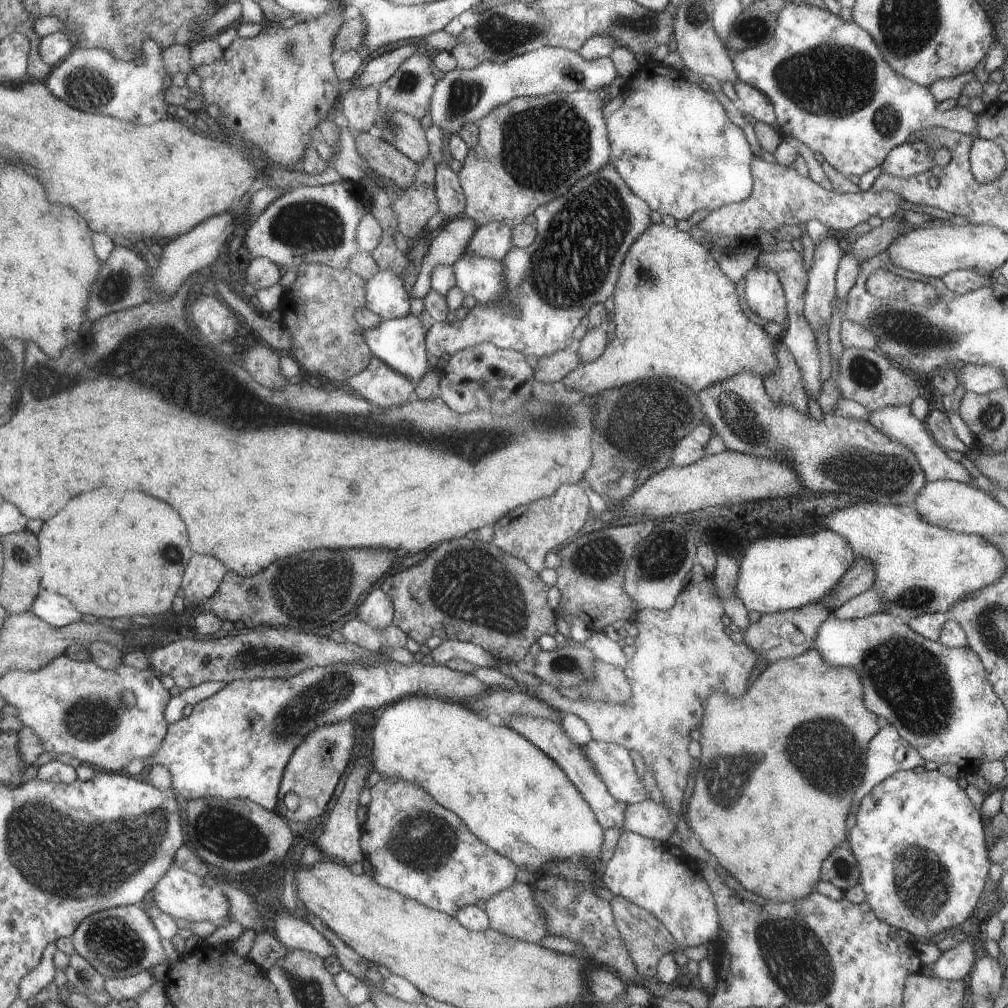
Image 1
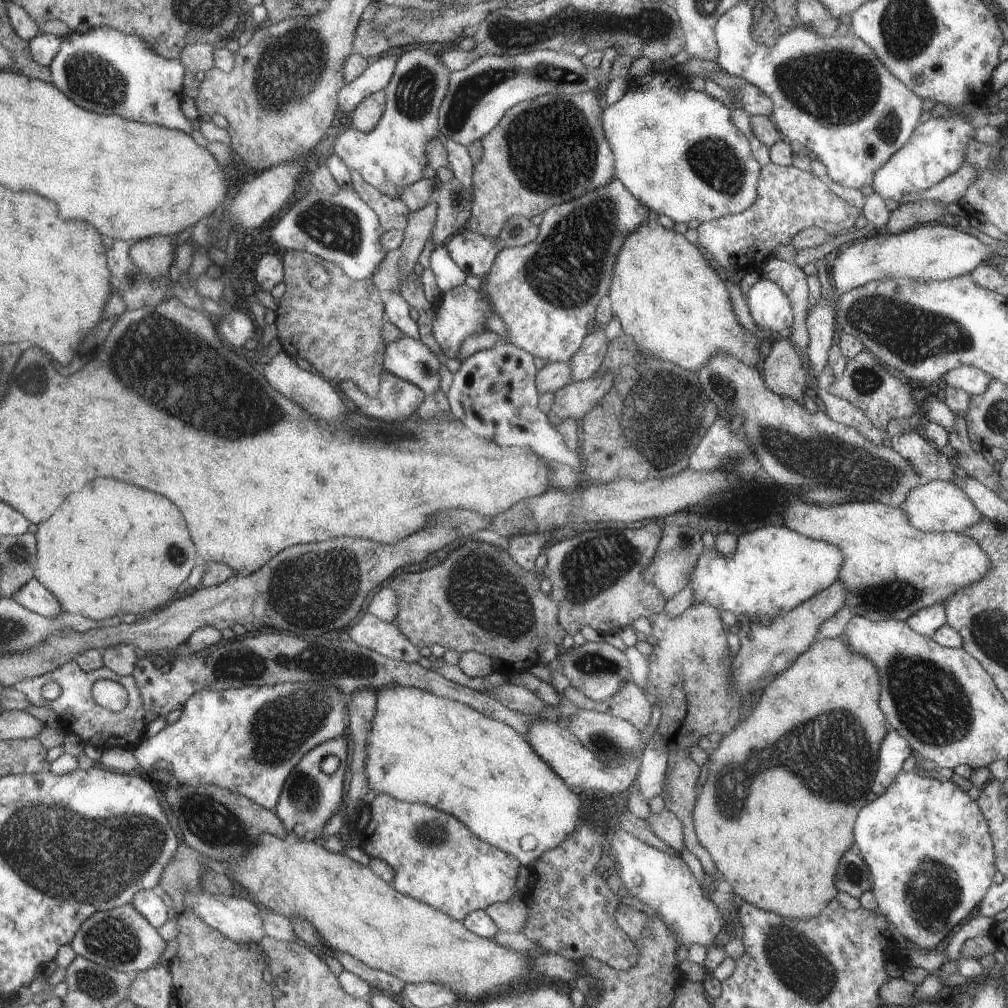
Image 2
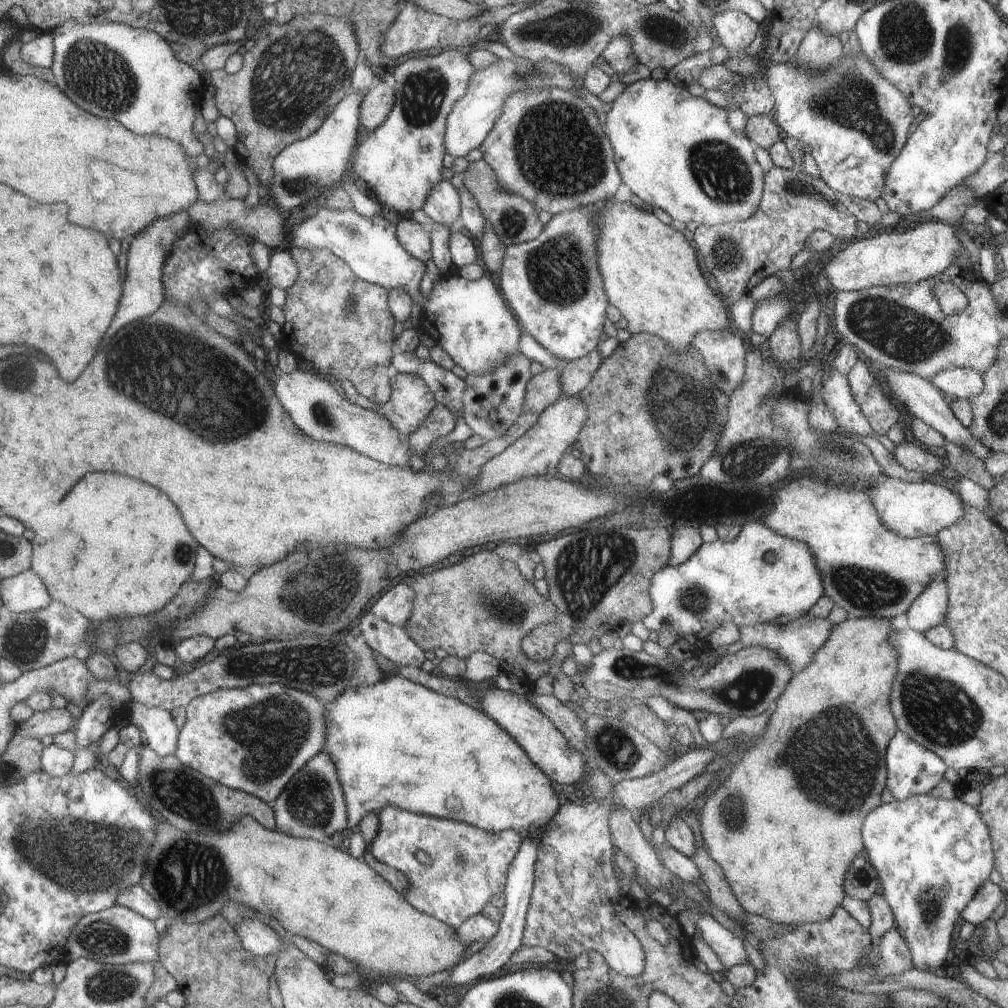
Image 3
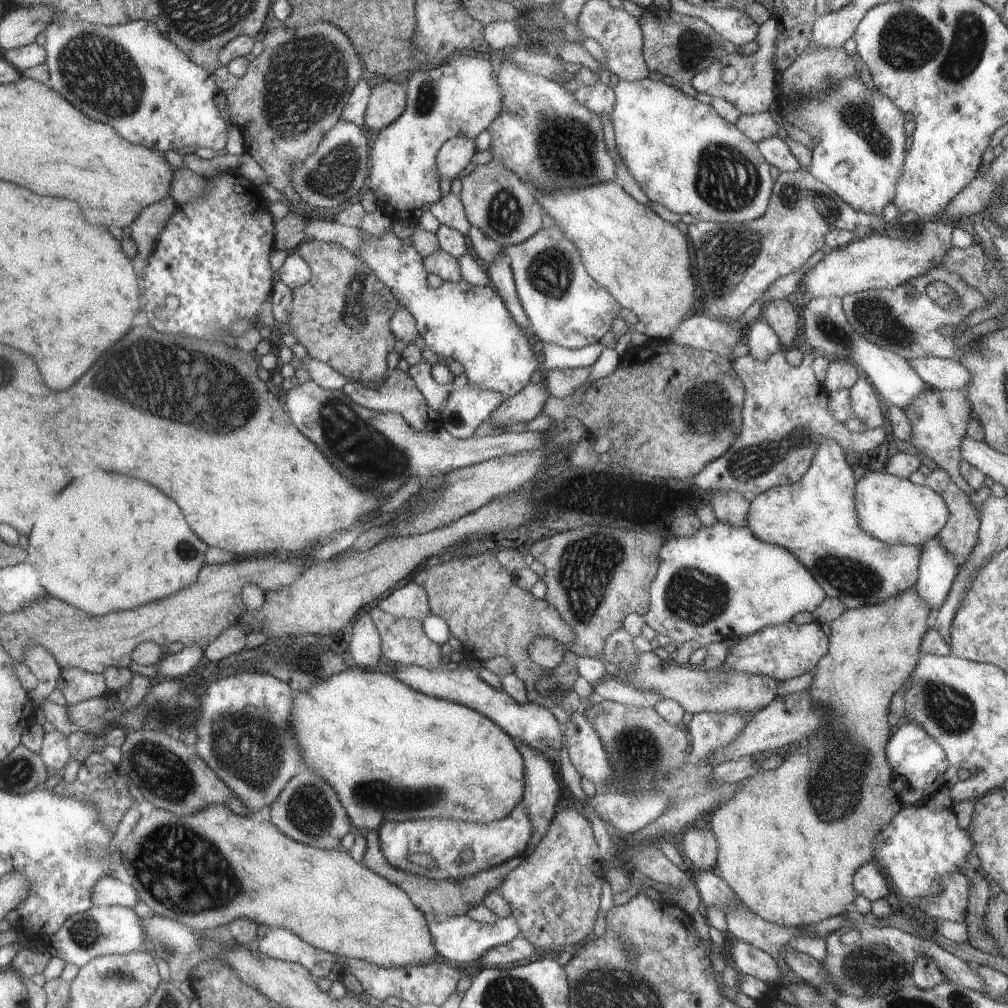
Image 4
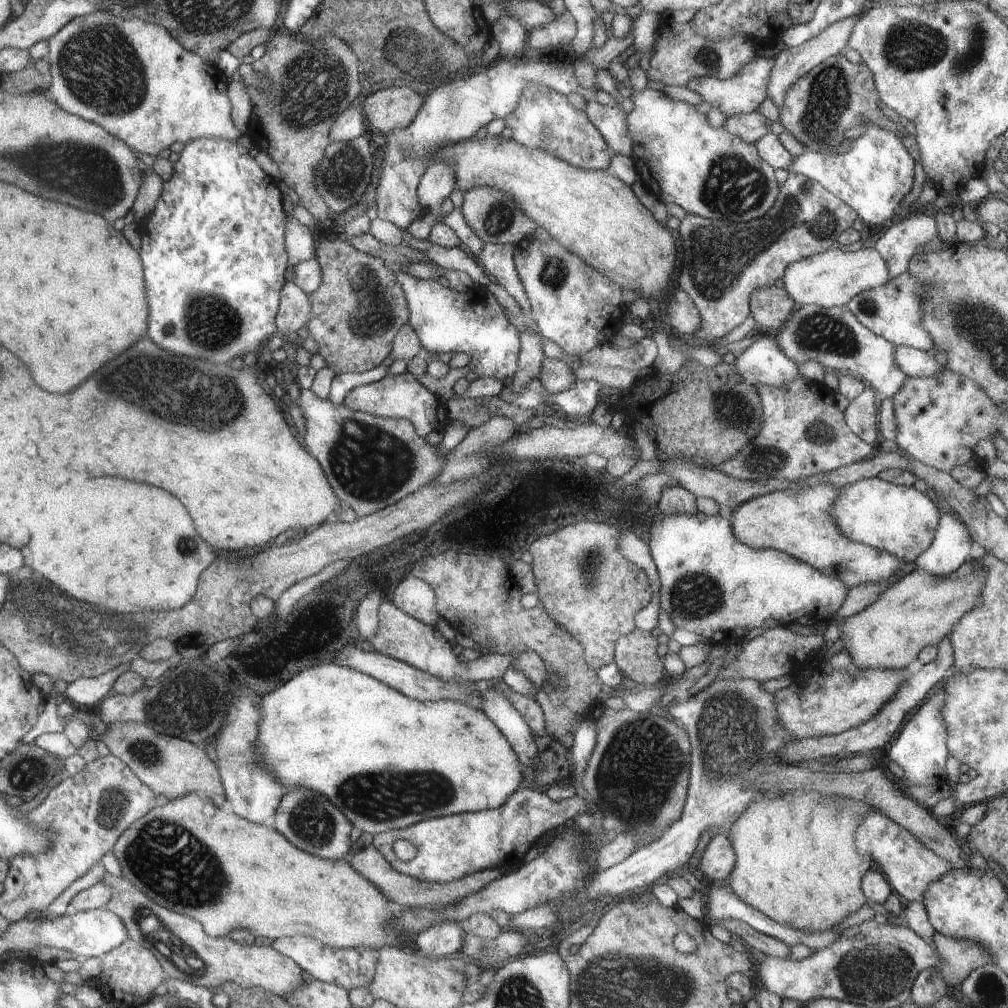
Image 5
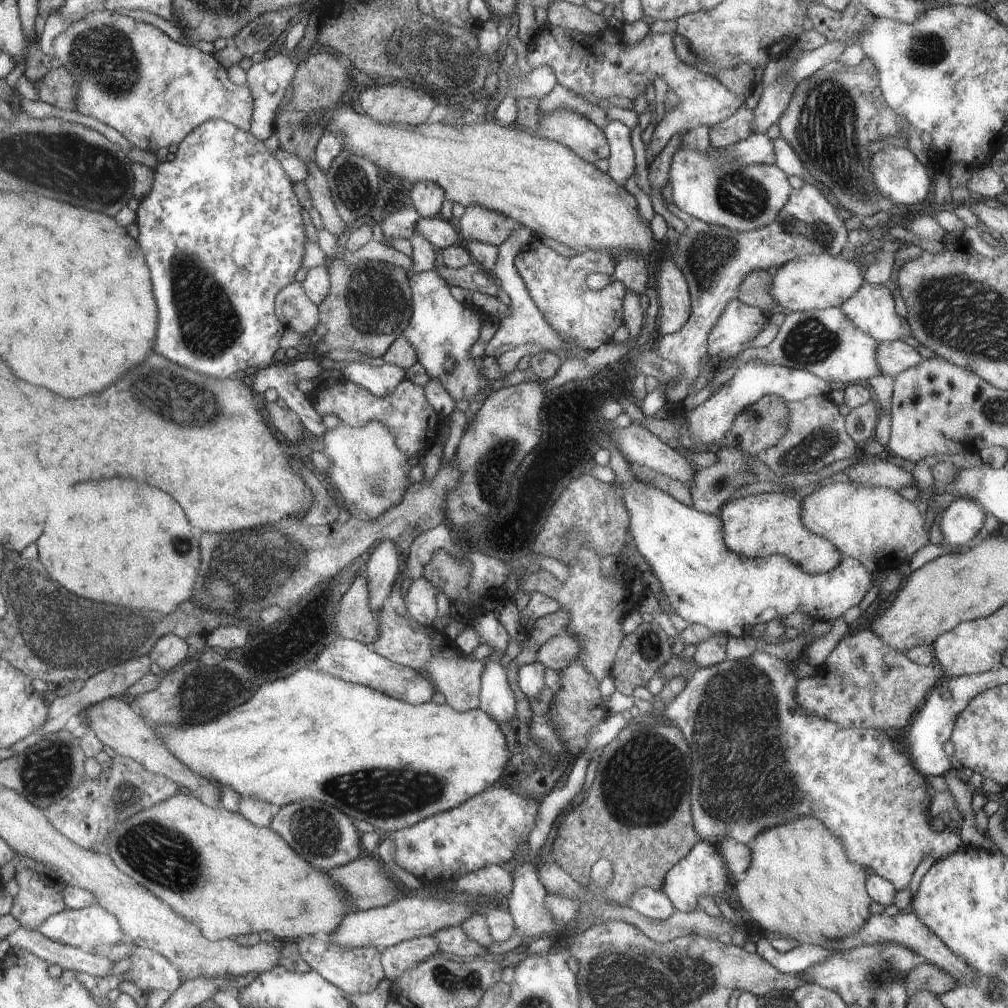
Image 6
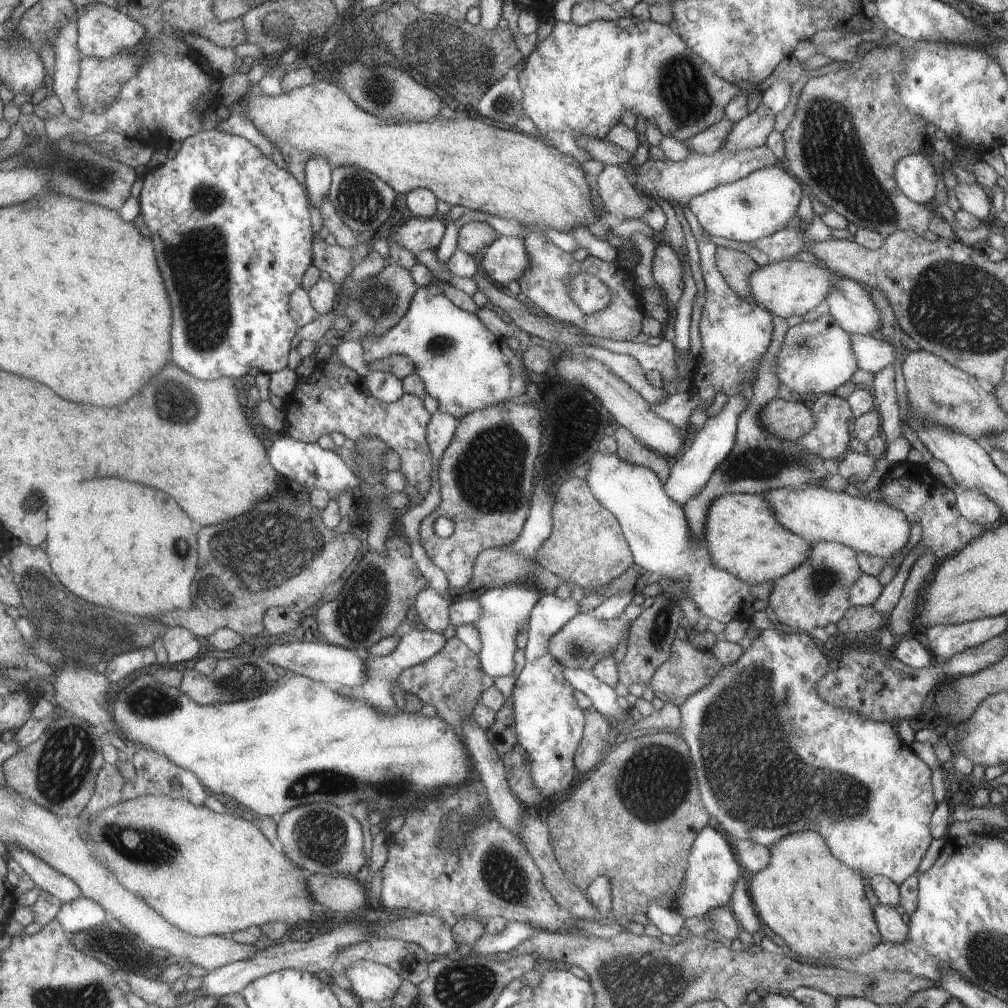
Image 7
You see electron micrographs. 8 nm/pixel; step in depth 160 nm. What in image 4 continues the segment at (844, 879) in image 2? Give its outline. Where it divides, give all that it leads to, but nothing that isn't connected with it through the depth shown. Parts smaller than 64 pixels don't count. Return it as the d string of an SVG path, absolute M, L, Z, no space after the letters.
M872 861L857 870L853 876L853 887L857 889L857 896L866 897L871 903L886 898L890 892L882 869Z

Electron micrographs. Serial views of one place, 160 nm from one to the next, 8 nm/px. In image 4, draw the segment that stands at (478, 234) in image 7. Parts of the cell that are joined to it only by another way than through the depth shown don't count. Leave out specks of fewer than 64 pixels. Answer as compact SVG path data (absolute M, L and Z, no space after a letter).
M493 162L477 165L461 182L462 190L459 197L466 216L469 217L469 223L478 227L500 246L505 248L508 245L520 244L542 228L542 216L545 212L537 204L530 188L506 166L500 168Z

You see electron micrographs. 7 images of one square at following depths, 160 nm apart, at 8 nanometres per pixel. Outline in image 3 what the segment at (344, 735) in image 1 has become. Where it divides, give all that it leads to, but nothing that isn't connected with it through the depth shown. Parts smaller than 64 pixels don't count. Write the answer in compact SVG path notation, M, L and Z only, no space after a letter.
M320 752L294 776L294 784L272 801L276 830L299 839L314 839L330 844L335 832L346 828L346 800L333 757Z

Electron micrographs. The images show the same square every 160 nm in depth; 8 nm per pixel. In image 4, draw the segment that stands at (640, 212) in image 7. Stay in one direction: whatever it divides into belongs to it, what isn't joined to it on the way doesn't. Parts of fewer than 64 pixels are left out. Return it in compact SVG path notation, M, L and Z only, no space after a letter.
M597 80L592 85L576 86L573 90L577 100L598 116L610 117L616 99L614 89Z

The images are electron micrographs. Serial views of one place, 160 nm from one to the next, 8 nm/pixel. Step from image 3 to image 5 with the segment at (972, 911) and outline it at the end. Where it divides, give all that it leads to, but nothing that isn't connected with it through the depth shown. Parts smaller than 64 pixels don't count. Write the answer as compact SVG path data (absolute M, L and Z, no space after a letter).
M879 809L870 811L869 815L861 820L856 832L856 845L860 854L874 859L876 869L887 878L891 888L908 902L923 902L929 884L933 883L933 880L941 879L942 875L948 875L952 867L949 860L938 856L909 830Z

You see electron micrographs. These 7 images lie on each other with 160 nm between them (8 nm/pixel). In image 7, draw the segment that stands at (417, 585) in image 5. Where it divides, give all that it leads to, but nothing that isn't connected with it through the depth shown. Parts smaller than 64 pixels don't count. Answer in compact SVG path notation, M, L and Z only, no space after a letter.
M428 588L422 589L417 594L413 606L416 608L416 614L418 614L420 622L428 630L442 633L451 624L448 618L448 608L450 608L451 603L444 595Z

